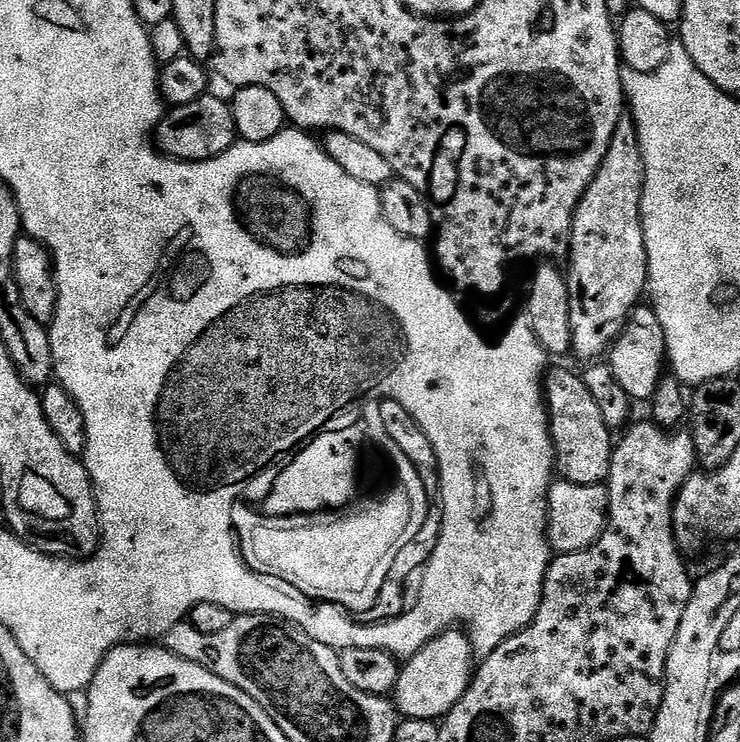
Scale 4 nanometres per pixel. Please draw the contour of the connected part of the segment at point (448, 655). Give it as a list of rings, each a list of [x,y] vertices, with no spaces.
[[[460,630],[442,632],[418,654],[403,661],[394,693],[394,707],[401,717],[439,721],[464,697],[473,675],[474,653],[467,635]]]

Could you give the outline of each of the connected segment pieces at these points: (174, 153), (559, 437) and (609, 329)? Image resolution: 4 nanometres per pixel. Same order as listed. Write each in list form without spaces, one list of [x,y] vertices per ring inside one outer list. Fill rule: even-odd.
[[[205,94],[186,106],[178,106],[165,111],[160,125],[154,133],[154,144],[164,155],[174,160],[209,160],[220,156],[233,144],[238,137],[232,110],[227,99],[219,100],[213,94]]]
[[[556,368],[547,373],[544,395],[548,405],[548,426],[552,429],[554,464],[559,475],[575,484],[604,484],[610,474],[614,432],[606,426],[597,403],[586,390],[579,371]]]
[[[631,115],[621,116],[613,130],[606,158],[590,186],[582,194],[572,223],[572,251],[567,257],[568,293],[570,294],[571,355],[583,362],[596,362],[611,349],[625,319],[641,303],[648,286],[648,255],[644,241],[644,223],[640,217],[640,199],[644,193],[644,159],[636,121]]]

